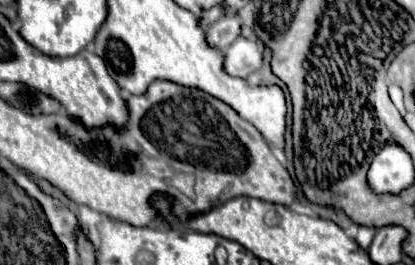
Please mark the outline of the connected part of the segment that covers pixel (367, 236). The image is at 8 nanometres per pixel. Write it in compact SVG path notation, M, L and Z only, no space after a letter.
M360 226L360 232L356 232L356 240L360 240L360 244L364 244L364 248L368 248L372 244L374 234L376 234L376 228Z

